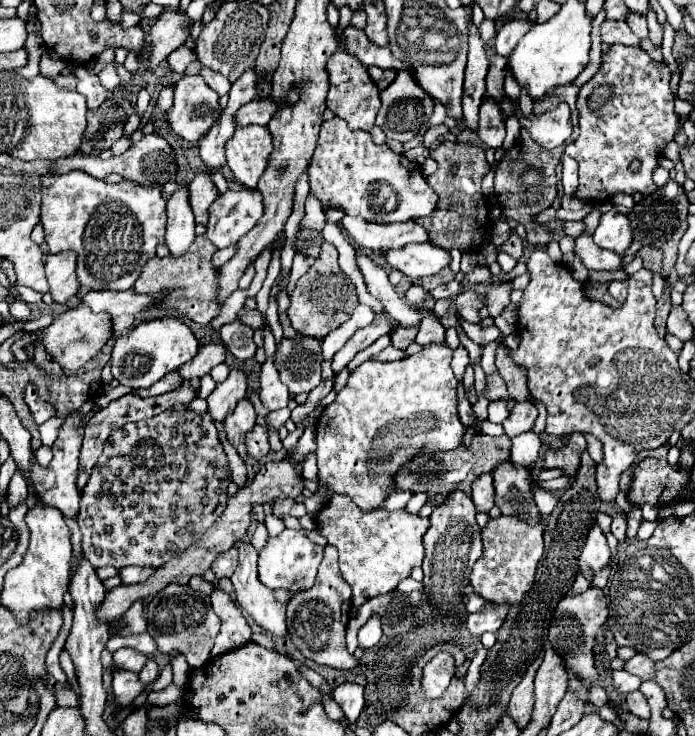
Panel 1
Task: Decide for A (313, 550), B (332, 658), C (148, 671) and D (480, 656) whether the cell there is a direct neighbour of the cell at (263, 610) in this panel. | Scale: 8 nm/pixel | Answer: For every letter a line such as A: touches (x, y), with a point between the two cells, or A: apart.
A: touches (264, 583)
B: touches (285, 615)
C: apart
D: apart

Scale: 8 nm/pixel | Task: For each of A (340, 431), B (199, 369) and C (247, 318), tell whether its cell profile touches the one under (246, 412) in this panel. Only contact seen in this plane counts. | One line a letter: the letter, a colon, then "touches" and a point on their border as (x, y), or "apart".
A: apart
B: apart
C: apart

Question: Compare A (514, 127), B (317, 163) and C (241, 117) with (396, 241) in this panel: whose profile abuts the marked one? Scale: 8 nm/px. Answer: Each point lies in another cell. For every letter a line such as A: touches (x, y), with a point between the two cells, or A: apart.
A: apart
B: touches (380, 223)
C: apart

